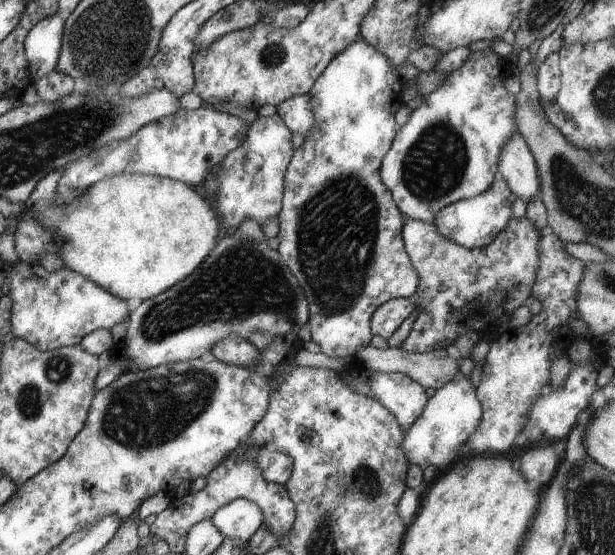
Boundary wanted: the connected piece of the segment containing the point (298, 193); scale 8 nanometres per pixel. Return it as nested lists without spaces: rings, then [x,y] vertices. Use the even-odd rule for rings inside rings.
[[[362,38],[347,45],[341,53],[338,53],[330,61],[329,66],[325,68],[320,78],[313,84],[312,90],[308,92],[312,97],[314,116],[317,117],[317,127],[309,132],[309,136],[296,150],[292,162],[288,166],[288,171],[285,172],[284,204],[279,216],[279,233],[277,234],[280,244],[277,251],[284,257],[285,263],[293,271],[294,276],[297,276],[305,295],[308,297],[311,314],[308,322],[310,325],[310,340],[316,342],[320,346],[321,352],[330,358],[342,358],[344,356],[355,358],[357,352],[366,348],[366,345],[370,345],[370,340],[372,340],[373,312],[387,300],[395,298],[412,299],[419,285],[418,273],[412,266],[402,236],[402,228],[404,228],[406,218],[396,206],[390,190],[384,186],[379,175],[382,159],[390,150],[393,140],[397,138],[398,130],[396,130],[394,114],[403,105],[400,92],[402,92],[402,84],[398,82],[392,66],[382,53],[379,53]]]

